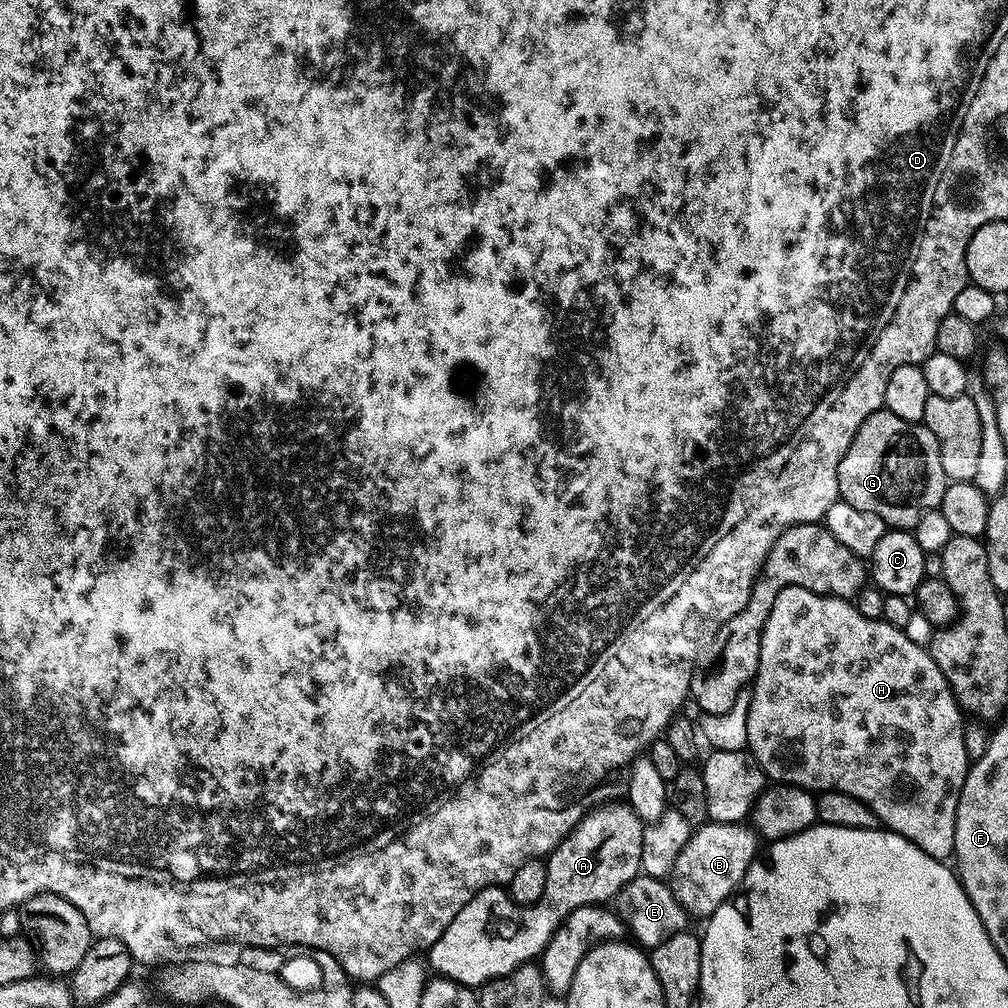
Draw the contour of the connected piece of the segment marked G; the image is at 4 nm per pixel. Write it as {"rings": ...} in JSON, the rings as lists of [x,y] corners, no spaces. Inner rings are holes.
{"rings":[[[887,410],[870,414],[870,418],[862,422],[858,434],[854,434],[854,442],[850,442],[850,450],[846,450],[842,462],[838,462],[840,499],[850,502],[850,506],[858,510],[870,510],[870,514],[878,514],[878,518],[882,518],[892,530],[915,529],[924,512],[939,509],[949,483],[942,466],[942,454],[938,450],[938,438],[930,434],[923,422],[906,422],[898,418],[898,414]]]}

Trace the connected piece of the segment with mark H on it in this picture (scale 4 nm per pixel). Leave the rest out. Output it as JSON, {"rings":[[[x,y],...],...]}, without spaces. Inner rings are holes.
{"rings":[[[790,586],[783,588],[778,598],[774,598],[774,606],[770,606],[770,614],[766,618],[766,626],[762,634],[762,654],[758,662],[756,679],[752,681],[750,687],[752,697],[746,718],[747,751],[751,752],[752,757],[760,763],[760,769],[769,781],[807,788],[813,794],[822,792],[850,794],[866,802],[887,831],[897,832],[902,838],[914,842],[914,846],[930,854],[930,858],[947,861],[952,856],[958,798],[962,794],[962,786],[966,782],[966,774],[970,767],[968,744],[964,741],[966,716],[956,701],[952,688],[946,682],[942,670],[938,670],[938,662],[934,662],[932,653],[927,647],[912,642],[904,633],[904,629],[890,626],[883,618],[879,620],[862,618],[862,614],[858,614],[856,605],[851,599],[842,596],[823,596],[802,586]]]}

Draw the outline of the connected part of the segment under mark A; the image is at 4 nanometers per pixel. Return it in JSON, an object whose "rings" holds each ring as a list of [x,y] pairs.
{"rings":[[[624,802],[601,804],[589,811],[578,822],[578,826],[559,848],[548,853],[546,863],[546,890],[537,904],[517,906],[510,902],[510,897],[503,887],[483,888],[458,914],[454,914],[454,922],[446,926],[446,930],[434,942],[434,946],[426,953],[426,964],[437,977],[465,984],[470,989],[479,989],[481,985],[490,983],[499,976],[510,975],[523,964],[535,961],[543,953],[550,938],[562,926],[562,922],[574,910],[583,904],[607,905],[616,898],[620,891],[636,876],[641,875],[640,859],[642,858],[642,842],[644,841],[644,821],[634,814]]]}

